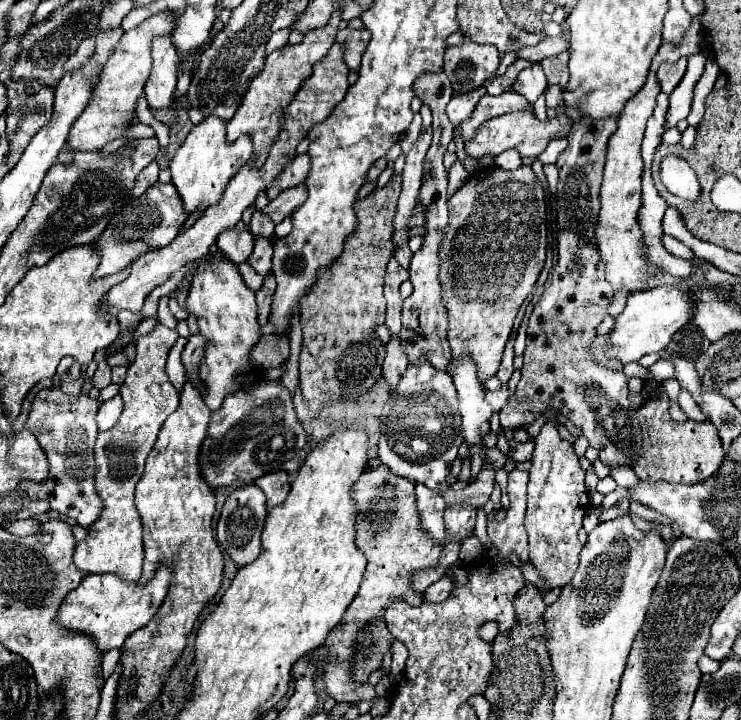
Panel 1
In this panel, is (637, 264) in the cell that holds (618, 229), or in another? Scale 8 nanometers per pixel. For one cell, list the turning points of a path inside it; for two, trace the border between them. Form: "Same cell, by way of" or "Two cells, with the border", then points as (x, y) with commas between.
Same cell, by way of (627, 247)

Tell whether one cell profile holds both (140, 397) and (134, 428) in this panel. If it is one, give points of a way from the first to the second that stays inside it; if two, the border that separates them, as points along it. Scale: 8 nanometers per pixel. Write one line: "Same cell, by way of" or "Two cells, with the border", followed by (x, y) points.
Same cell, by way of (144, 413)

